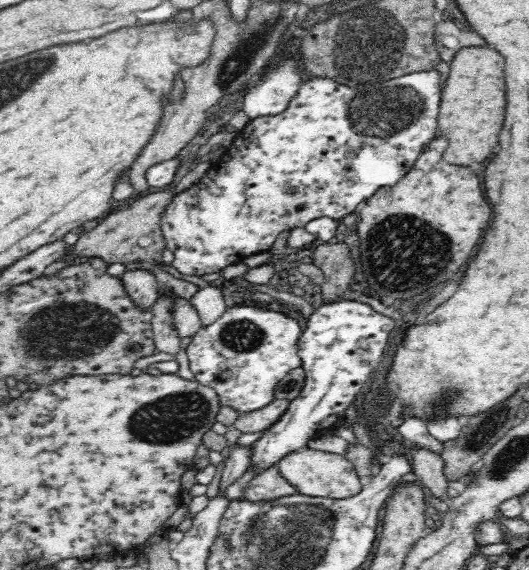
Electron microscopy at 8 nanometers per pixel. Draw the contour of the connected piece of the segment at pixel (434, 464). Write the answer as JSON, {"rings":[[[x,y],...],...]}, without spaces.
{"rings":[[[405,443],[411,454],[414,473],[429,488],[432,497],[444,501],[448,506],[452,498],[448,494],[449,479],[445,475],[445,462],[439,453],[425,446]]]}

